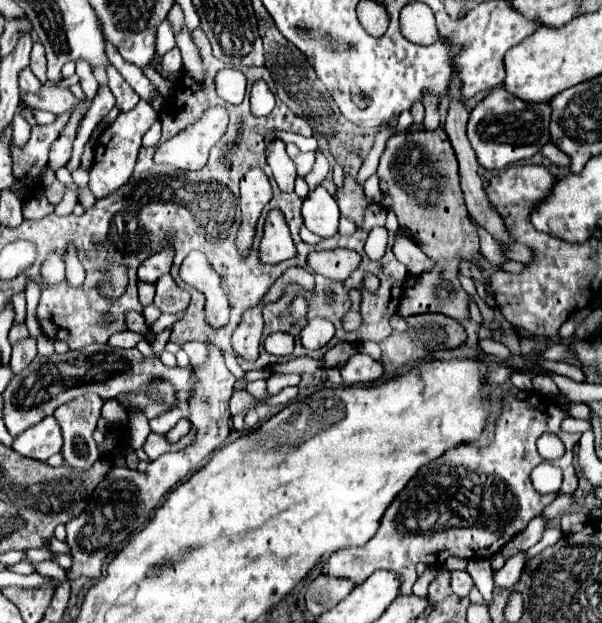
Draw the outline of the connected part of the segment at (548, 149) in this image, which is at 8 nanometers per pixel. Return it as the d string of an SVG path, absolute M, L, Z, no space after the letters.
M549 142L547 145L543 146L540 151L544 157L546 157L551 163L556 165L569 167L570 158L562 152L557 145Z

